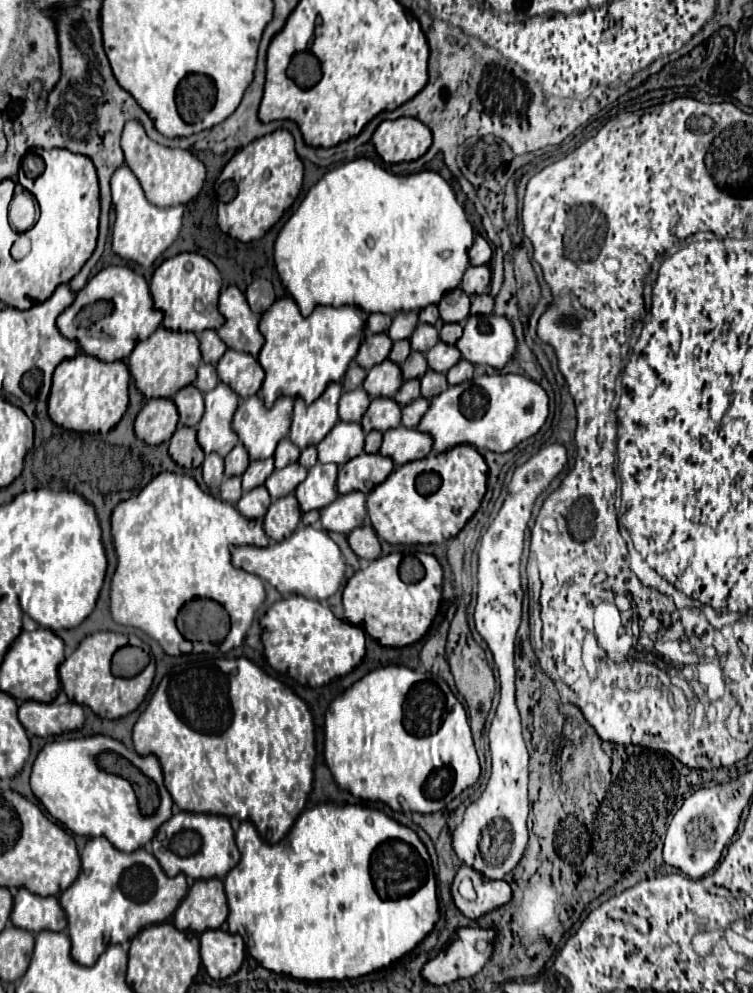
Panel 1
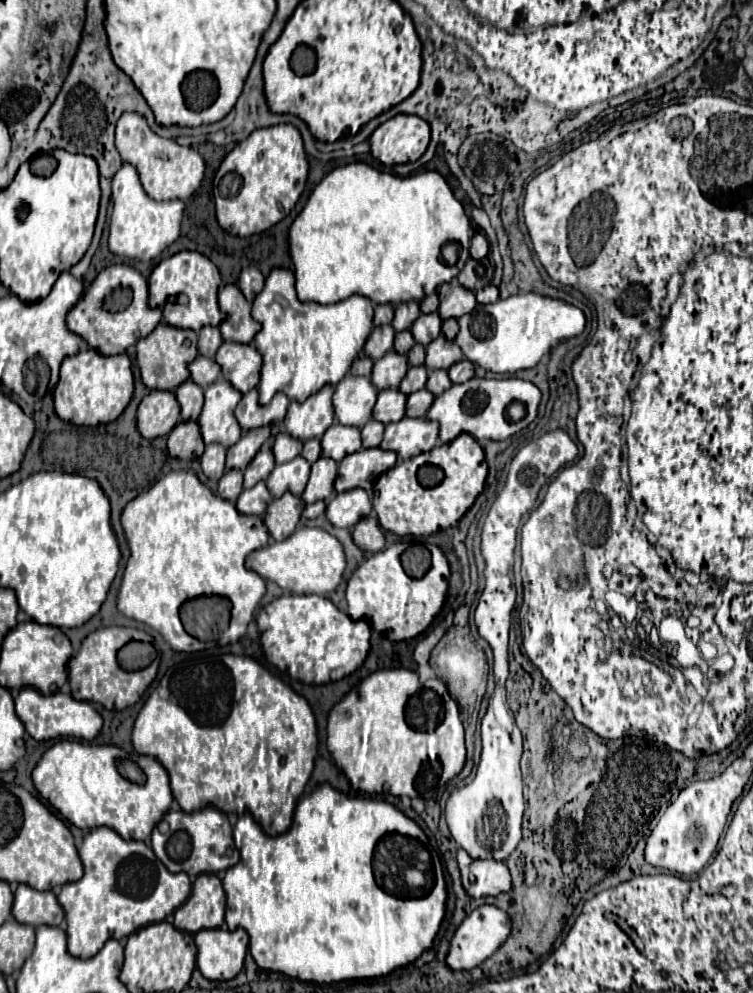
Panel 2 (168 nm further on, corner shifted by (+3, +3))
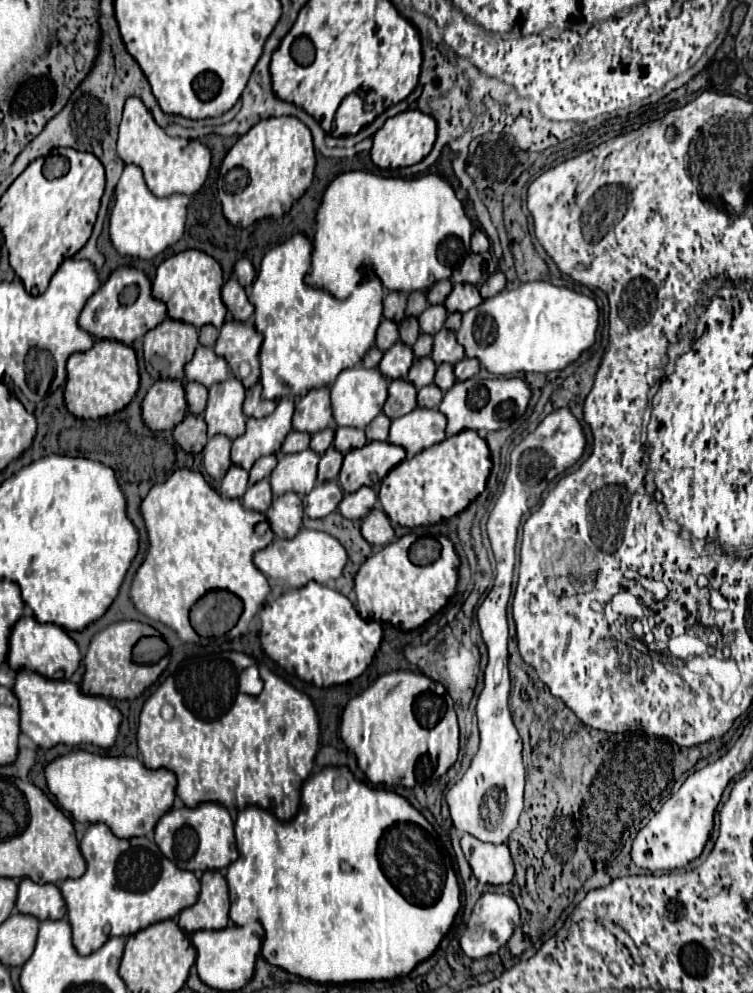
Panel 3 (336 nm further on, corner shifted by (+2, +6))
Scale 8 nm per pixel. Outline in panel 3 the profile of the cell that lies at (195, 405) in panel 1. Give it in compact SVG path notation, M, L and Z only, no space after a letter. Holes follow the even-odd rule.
M197 382L185 384L185 396L187 396L187 412L189 414L201 414L207 404L207 388Z

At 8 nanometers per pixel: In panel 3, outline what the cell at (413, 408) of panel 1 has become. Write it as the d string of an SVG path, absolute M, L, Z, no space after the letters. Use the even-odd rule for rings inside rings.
M427 384L417 392L417 406L419 408L437 408L443 398L443 392L435 384Z

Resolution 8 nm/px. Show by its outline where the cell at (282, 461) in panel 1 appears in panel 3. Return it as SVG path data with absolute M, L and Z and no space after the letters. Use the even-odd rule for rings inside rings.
M291 430L289 436L285 438L283 446L281 446L281 454L295 454L295 452L301 452L301 450L309 448L309 440L311 440L311 436L307 432Z

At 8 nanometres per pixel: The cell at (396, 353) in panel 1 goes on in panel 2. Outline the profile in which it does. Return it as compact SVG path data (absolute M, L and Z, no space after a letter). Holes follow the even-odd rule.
M400 331L396 333L396 339L394 339L394 351L400 351L400 353L408 353L408 349L414 345L414 337L410 331Z

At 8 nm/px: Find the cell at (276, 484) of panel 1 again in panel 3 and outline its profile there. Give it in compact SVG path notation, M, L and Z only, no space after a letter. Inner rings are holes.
M303 450L297 454L281 454L279 464L269 476L273 496L281 496L285 492L297 492L301 498L311 492L317 478L317 462L319 456L313 450Z

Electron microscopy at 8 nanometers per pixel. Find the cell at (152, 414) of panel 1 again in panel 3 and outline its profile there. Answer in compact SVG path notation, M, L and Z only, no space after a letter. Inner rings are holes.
M157 380L141 404L143 420L153 430L173 430L187 412L185 390L179 380Z

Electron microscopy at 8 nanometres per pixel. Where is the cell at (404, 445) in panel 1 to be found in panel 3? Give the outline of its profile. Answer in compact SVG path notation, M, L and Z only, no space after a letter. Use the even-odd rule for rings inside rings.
M415 408L391 422L387 442L403 446L407 458L445 440L445 416L439 410Z

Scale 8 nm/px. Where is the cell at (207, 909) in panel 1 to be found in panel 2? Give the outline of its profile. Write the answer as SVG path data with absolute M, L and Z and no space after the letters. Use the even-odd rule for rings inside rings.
M200 875L188 901L176 909L174 927L188 933L198 933L202 929L216 929L224 923L226 895L222 881L216 875Z

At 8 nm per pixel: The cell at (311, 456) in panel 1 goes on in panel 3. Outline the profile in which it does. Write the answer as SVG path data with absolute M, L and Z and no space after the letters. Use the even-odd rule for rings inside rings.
M329 424L325 430L321 430L321 432L317 432L317 434L313 434L311 436L311 444L309 444L309 448L313 450L313 452L317 452L319 456L323 456L325 454L325 450L331 446L331 442L333 442L333 434L335 434L335 424Z

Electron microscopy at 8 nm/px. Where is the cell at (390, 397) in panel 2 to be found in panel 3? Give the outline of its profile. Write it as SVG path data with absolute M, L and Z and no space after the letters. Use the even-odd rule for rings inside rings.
M393 380L389 384L389 396L387 396L383 412L391 420L399 418L399 416L405 416L405 414L409 414L417 406L415 404L415 396L417 396L417 390L415 390L415 386L411 382L407 382L407 380Z

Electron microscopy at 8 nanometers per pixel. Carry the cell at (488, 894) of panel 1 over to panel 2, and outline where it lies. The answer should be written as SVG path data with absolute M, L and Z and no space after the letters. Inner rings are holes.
M458 849L458 865L462 871L464 889L474 899L484 895L500 895L512 887L510 871L504 861L472 859L464 849ZM468 875L474 875L474 881L470 881Z

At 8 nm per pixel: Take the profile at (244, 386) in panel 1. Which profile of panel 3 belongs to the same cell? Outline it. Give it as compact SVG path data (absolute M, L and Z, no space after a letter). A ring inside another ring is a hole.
M227 320L221 328L219 340L215 344L217 356L225 358L231 372L237 376L237 368L241 362L251 366L251 374L241 382L245 388L251 388L259 380L259 350L261 350L261 334L249 322Z

